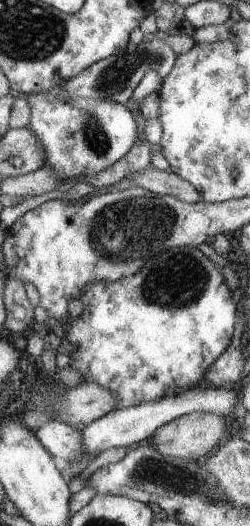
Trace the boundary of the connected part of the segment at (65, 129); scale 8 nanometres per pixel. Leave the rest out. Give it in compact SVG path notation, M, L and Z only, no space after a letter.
M51 92L33 93L26 95L32 113L30 123L36 139L44 146L46 164L53 167L60 177L70 178L83 176L83 174L97 174L110 168L113 163L123 159L131 150L138 137L135 114L126 105L117 104L110 100L93 100L92 98L78 98L74 101L62 101Z

